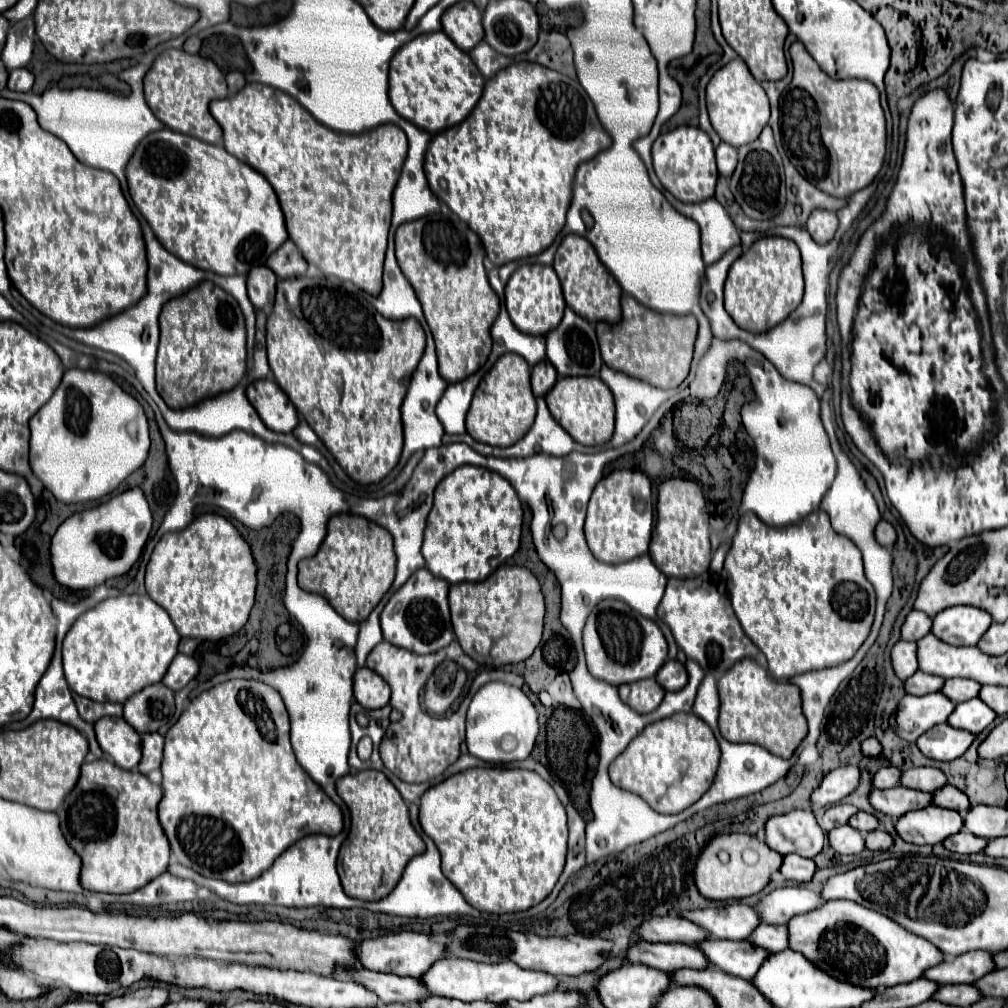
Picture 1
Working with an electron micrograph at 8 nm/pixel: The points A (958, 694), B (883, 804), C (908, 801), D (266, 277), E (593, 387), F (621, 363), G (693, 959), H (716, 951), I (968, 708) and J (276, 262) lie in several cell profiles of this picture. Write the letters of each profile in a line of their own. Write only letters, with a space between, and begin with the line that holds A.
A
B C
D
E
F
G
H
I
J

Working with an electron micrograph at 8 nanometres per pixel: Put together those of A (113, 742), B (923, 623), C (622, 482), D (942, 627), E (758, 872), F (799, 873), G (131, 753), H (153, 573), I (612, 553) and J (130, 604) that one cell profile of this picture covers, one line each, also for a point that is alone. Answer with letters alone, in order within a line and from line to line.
A G
B
C I
D
E
F
H
J

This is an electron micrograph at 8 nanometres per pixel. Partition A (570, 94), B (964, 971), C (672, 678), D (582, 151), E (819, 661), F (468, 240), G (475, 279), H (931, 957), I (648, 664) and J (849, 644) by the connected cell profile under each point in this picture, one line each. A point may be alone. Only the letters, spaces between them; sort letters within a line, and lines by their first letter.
A D
B
C
E J
F G
H
I

